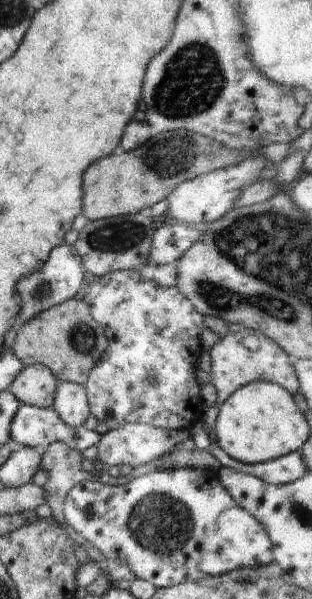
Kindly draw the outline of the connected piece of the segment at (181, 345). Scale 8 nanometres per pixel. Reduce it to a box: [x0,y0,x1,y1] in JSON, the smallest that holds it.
[83,269,206,430]

